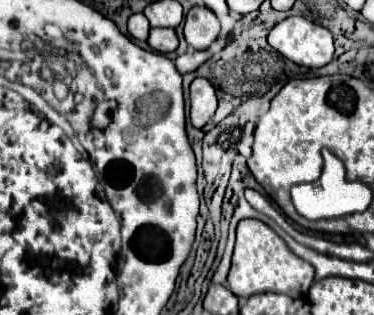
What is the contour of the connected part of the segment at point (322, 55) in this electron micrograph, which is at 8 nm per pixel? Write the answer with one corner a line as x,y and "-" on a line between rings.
287,17
277,23
269,33
269,45
303,67
323,67
333,59
329,29
305,17

